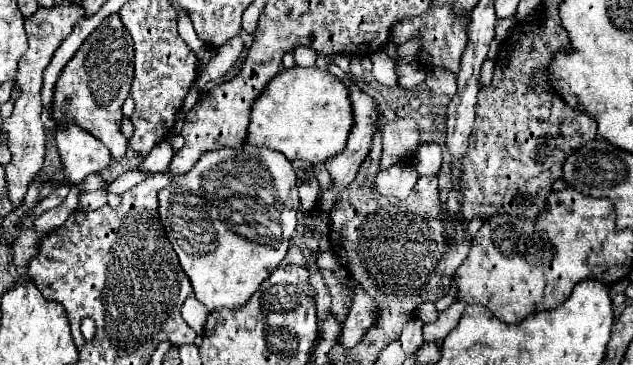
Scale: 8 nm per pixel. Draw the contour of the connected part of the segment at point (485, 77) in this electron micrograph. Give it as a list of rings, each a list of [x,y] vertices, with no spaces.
[[[486,59],[486,61],[482,63],[482,69],[480,69],[480,87],[486,87],[486,85],[492,81],[492,77],[494,77],[494,67],[496,67],[496,63],[490,61],[490,59]]]

